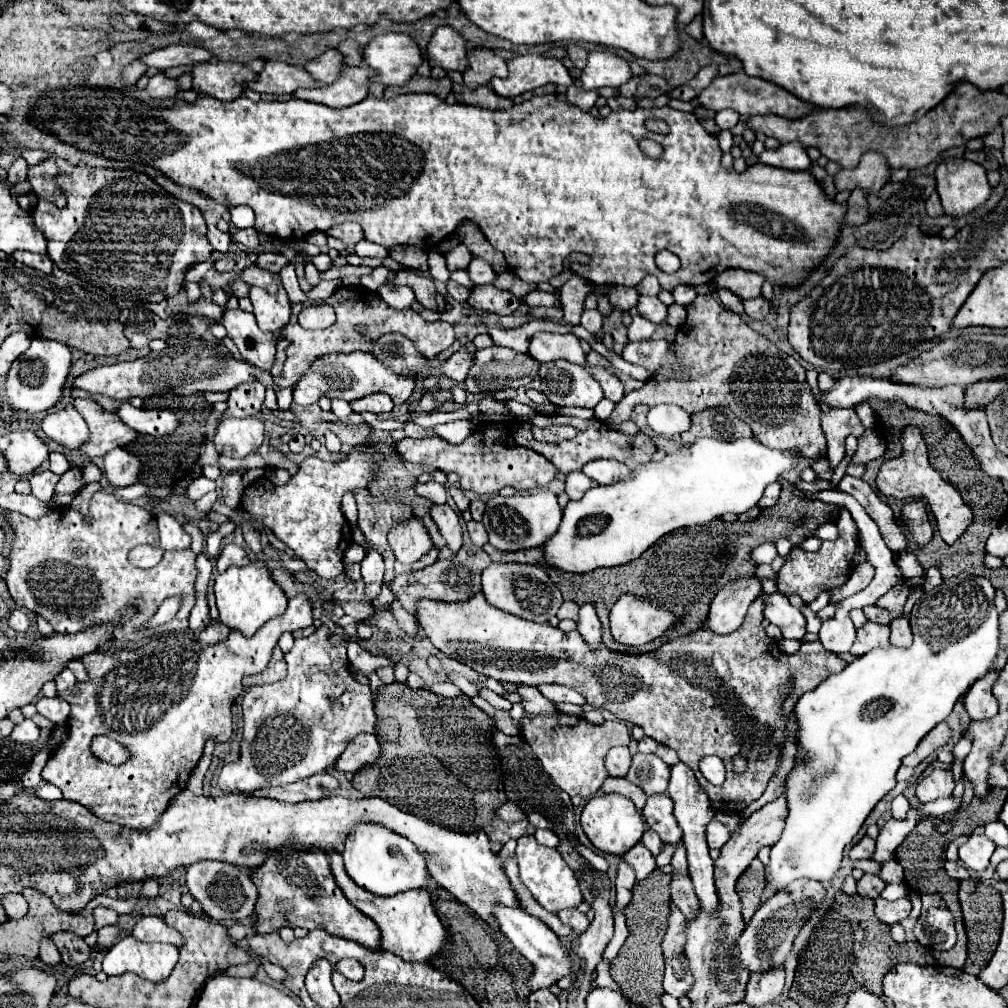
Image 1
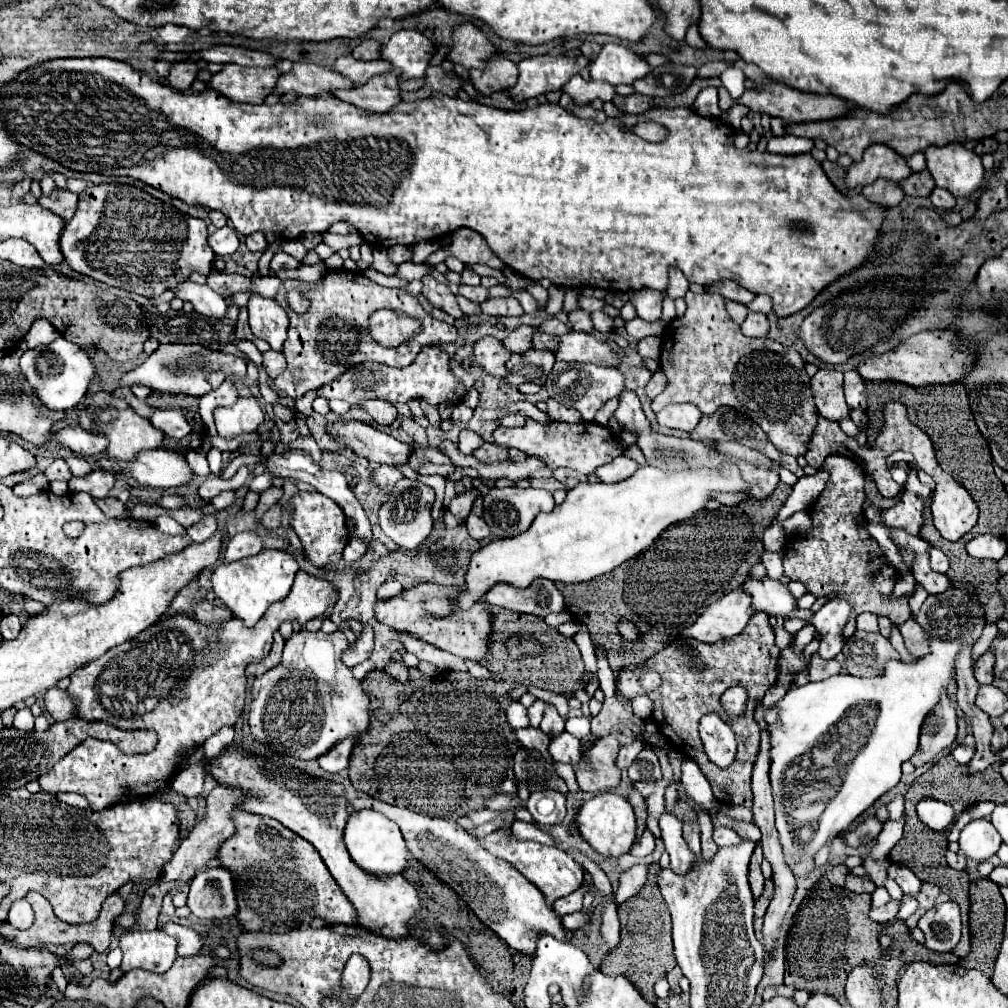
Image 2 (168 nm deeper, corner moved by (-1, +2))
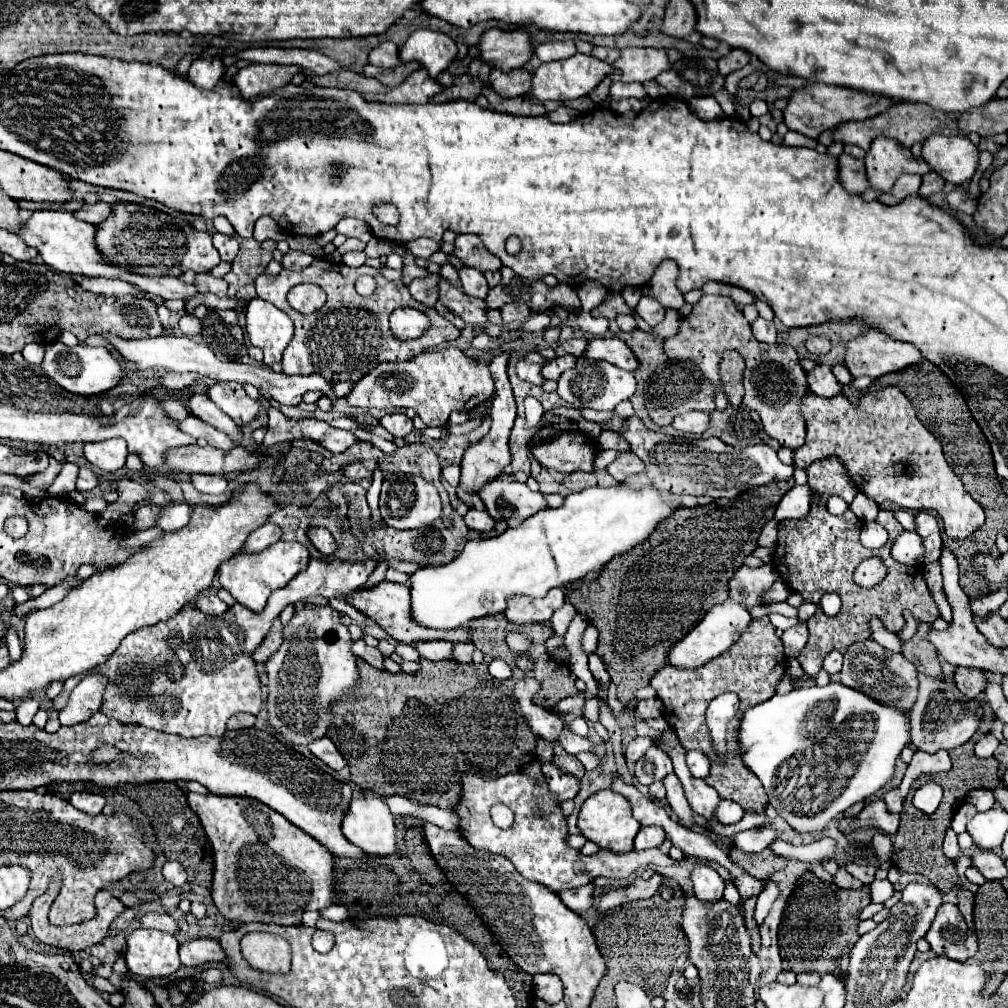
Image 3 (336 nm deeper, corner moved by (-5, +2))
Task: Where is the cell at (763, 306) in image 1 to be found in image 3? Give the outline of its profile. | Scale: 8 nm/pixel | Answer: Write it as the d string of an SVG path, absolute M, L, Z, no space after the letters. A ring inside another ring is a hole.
M757 317L751 325L753 329L753 335L757 341L763 341L763 343L775 343L775 325L773 321L765 321L761 317Z

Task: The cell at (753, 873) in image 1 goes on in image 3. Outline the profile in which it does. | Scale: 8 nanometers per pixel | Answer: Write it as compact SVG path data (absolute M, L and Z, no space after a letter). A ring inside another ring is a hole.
M731 849L729 857L733 857L735 863L739 863L749 875L753 875L757 879L769 879L775 871L781 871L787 865L787 859L777 857L769 849L765 849L761 853L745 853L739 849Z

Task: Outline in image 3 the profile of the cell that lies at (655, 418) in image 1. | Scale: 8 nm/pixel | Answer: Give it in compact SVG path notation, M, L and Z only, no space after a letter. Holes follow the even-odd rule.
M687 411L673 419L673 427L677 431L691 435L701 435L707 429L707 423L709 423L709 415L705 411Z

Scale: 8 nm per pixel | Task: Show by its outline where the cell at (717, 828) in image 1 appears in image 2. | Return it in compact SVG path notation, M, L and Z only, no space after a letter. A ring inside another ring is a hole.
M717 827L715 833L713 833L713 841L719 847L729 847L729 845L739 845L741 837L733 829L729 829L729 827Z

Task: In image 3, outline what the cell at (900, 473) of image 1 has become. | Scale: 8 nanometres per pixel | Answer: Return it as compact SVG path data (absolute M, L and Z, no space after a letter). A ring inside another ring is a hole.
M885 387L879 391L869 391L861 397L857 407L853 407L843 393L833 397L833 399L825 399L825 397L817 397L817 395L809 393L803 401L801 411L803 411L803 417L807 421L807 441L801 449L795 449L795 465L797 467L807 469L811 463L835 455L841 459L841 463L845 463L851 479L859 485L859 489L869 499L873 499L879 505L885 501L891 501L891 503L897 503L905 509L937 511L945 523L945 533L951 539L965 539L965 537L973 535L985 523L983 509L965 491L961 479L953 473L953 469L945 461L943 451L941 451L941 443L935 439L933 433L929 433L921 425L921 421L915 415L913 405L897 387ZM895 461L907 463L907 475L895 473L895 469L893 469Z

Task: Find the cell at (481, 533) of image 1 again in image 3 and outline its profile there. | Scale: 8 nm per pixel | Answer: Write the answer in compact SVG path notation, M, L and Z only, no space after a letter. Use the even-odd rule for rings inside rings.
M469 509L469 513L463 519L465 519L469 529L479 531L479 533L489 533L493 529L493 525L495 525L495 521L489 517L489 513L475 511L475 509Z

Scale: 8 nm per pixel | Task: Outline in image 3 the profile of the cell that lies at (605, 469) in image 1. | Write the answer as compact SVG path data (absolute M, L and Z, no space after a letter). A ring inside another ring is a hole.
M627 451L627 453L619 453L619 457L607 467L607 473L609 473L613 479L617 479L619 483L623 483L629 475L641 473L643 469L645 469L643 461L641 461L635 453Z

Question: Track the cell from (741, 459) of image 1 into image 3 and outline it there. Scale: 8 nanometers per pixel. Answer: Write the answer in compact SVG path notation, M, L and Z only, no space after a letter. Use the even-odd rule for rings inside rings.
M625 483L615 487L587 487L579 493L565 497L565 503L557 509L543 509L541 513L523 521L517 529L507 529L499 537L489 539L471 539L461 555L453 563L443 567L421 567L411 575L411 609L413 617L433 629L455 629L465 625L475 617L485 617L505 611L507 597L511 595L529 595L545 597L553 587L563 587L571 581L583 579L585 575L599 571L613 557L627 553L629 549L641 545L657 529L669 513L681 507L681 495L663 493L653 485L633 489Z

